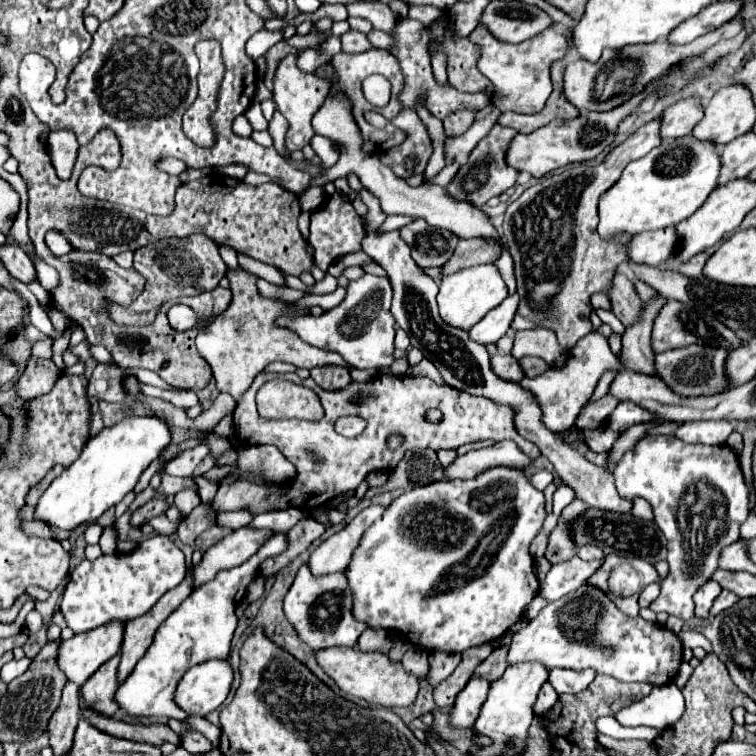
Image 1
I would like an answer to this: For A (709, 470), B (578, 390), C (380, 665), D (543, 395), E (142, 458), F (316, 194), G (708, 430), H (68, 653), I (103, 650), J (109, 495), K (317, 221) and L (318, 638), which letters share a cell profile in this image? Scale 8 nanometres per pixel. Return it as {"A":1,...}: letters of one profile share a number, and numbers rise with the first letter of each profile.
{"A":1,"B":2,"C":3,"D":2,"E":4,"F":5,"G":6,"H":7,"I":7,"J":4,"K":8,"L":9}

